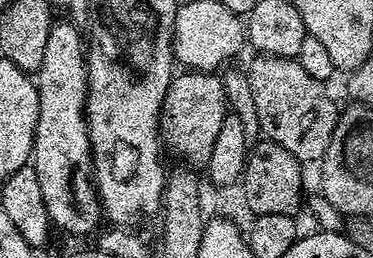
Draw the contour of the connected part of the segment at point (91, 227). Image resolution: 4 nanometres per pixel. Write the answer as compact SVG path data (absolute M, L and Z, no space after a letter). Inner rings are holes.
M61 19L54 20L53 26L49 28L49 34L47 35L47 47L43 49L43 63L37 68L35 74L35 84L37 86L37 94L39 95L39 123L35 127L35 139L33 140L33 156L31 158L31 164L35 175L39 175L39 187L43 191L43 203L47 207L47 215L50 222L54 226L57 225L65 233L74 233L77 237L85 237L88 233L91 235L98 232L99 227L97 224L103 221L103 210L101 208L101 199L97 196L97 187L93 183L93 152L89 149L89 121L85 117L85 100L87 99L87 67L85 66L85 51L87 48L86 42L83 40L83 33L77 29L78 26L74 24L72 20Z

